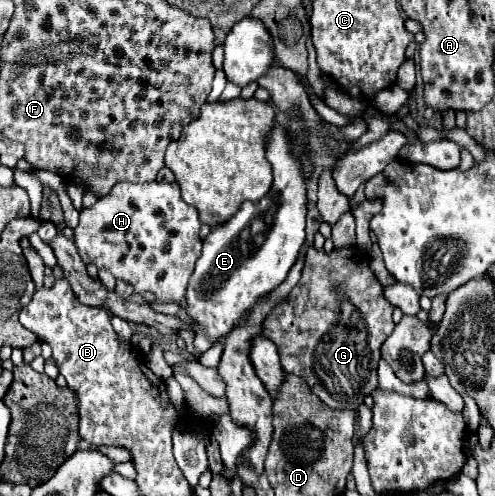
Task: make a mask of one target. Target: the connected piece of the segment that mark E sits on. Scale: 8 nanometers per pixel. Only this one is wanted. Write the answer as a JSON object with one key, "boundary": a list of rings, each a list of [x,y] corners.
{"boundary":[[[274,126],[268,134],[268,162],[274,170],[270,192],[258,202],[244,202],[226,224],[214,228],[202,242],[202,254],[186,288],[186,314],[196,334],[196,348],[206,352],[222,336],[228,336],[258,298],[270,294],[298,258],[306,226],[306,184],[302,166],[290,152],[284,128]]]}

